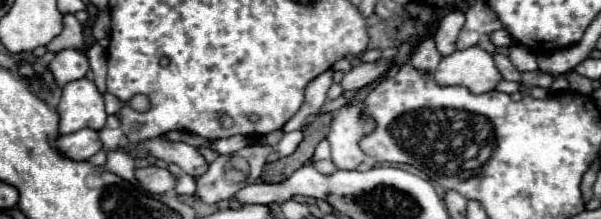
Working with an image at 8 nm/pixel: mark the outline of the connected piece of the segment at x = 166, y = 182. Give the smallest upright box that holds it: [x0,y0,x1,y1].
[136,165,178,193]

